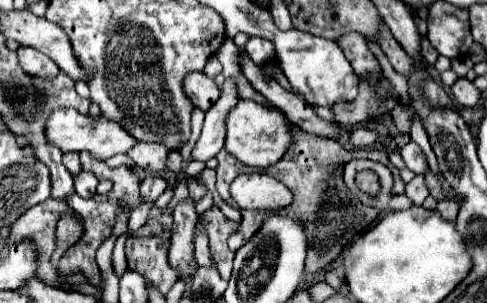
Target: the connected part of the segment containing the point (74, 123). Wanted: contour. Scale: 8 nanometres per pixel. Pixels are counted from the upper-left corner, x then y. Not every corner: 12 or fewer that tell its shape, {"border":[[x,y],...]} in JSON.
{"border":[[73,108],[47,118],[47,142],[97,160],[135,144],[117,122]]}

